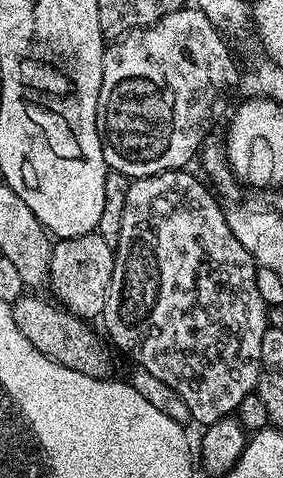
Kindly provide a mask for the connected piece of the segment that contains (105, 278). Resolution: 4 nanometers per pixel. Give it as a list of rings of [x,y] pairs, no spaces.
[[[88,232],[79,238],[57,240],[49,253],[47,288],[57,297],[56,303],[65,311],[84,322],[93,322],[105,311],[107,290],[111,286],[114,245],[109,244],[96,232]]]

